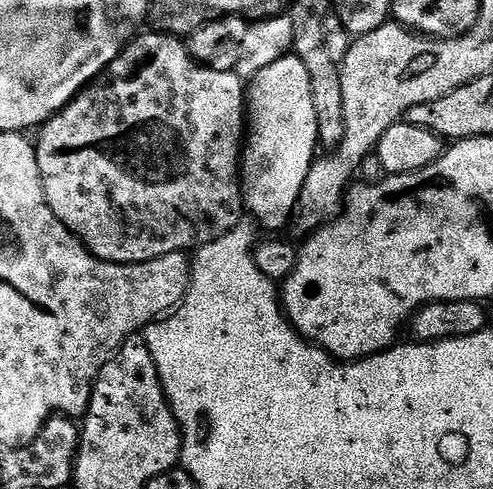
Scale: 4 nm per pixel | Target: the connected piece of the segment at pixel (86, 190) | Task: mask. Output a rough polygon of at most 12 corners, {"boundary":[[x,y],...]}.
{"boundary":[[141,31],[35,137],[97,260],[241,223],[246,84]]}

